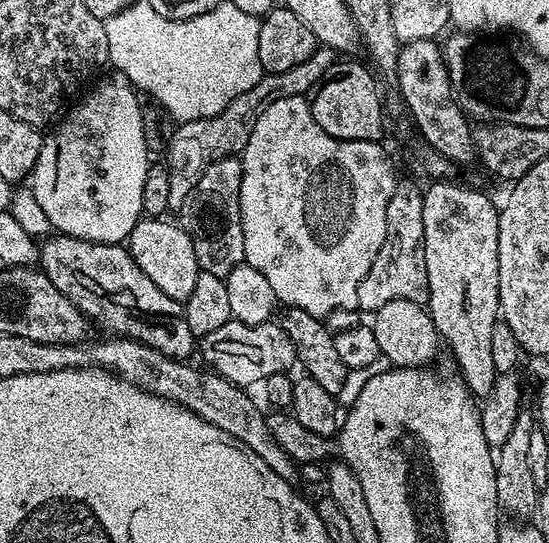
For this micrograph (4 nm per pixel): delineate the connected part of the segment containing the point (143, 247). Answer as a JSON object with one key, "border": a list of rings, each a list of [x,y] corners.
{"border":[[[160,217],[138,220],[129,235],[127,247],[133,261],[151,278],[155,286],[159,286],[159,290],[168,297],[184,302],[191,291],[195,290],[195,281],[200,272],[198,258],[190,235],[181,228],[180,223],[167,221],[168,219]]]}

